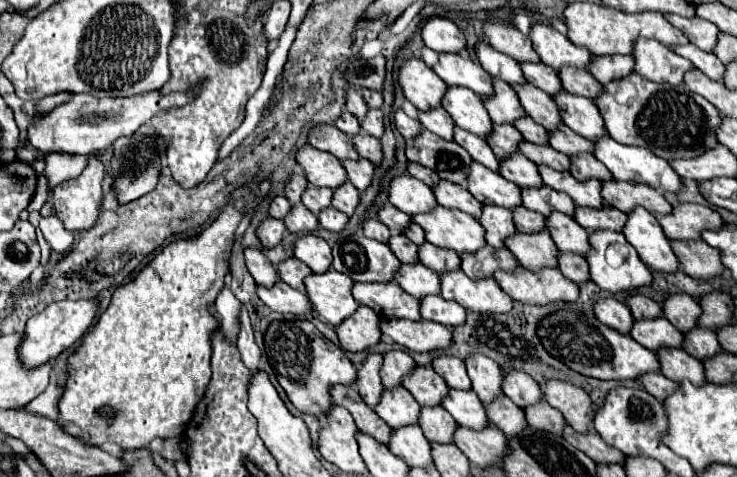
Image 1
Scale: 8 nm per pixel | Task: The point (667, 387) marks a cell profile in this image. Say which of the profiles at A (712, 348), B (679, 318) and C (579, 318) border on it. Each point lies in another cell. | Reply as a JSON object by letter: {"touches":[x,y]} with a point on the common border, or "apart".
{"A":"apart","B":"apart","C":{"touches":[648,372]}}

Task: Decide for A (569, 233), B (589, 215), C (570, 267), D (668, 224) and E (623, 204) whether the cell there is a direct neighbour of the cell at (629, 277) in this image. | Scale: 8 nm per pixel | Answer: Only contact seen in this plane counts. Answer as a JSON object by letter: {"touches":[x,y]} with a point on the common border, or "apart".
{"A":{"touches":[590,245]},"B":{"touches":[606,230]},"C":{"touches":[588,268]},"D":"apart","E":"apart"}

